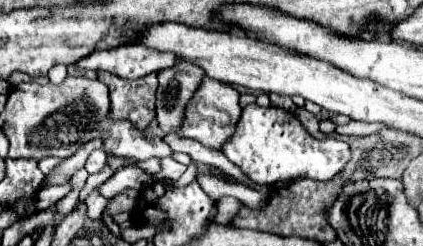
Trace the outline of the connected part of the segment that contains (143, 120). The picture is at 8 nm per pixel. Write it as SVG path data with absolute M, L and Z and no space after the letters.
M99 74L99 80L109 86L113 118L127 118L139 130L145 130L155 118L157 74L141 80L121 80L113 74Z

